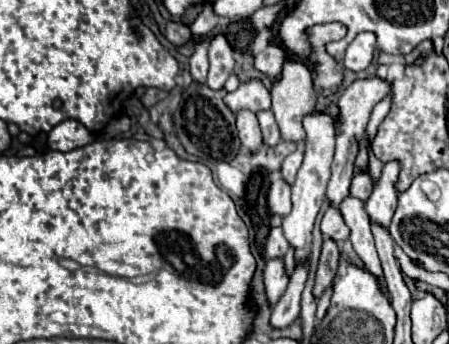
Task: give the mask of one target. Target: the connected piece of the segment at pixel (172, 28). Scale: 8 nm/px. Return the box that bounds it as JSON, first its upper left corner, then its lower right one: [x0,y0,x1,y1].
[165,22,193,46]

